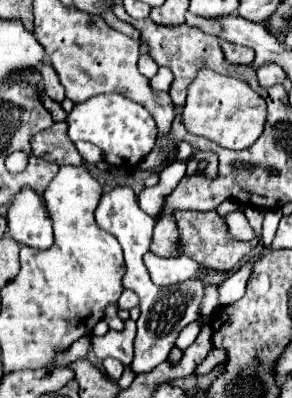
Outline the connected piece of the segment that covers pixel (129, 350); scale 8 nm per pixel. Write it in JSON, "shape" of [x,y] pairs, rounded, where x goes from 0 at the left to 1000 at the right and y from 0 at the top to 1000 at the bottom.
{"shape":[[[452,802],[432,807],[432,827],[418,837],[404,832],[370,832],[349,847],[308,847],[315,877],[336,902],[390,897],[418,907],[425,917],[452,912],[452,887],[459,887],[459,847],[466,847],[469,819]]]}

